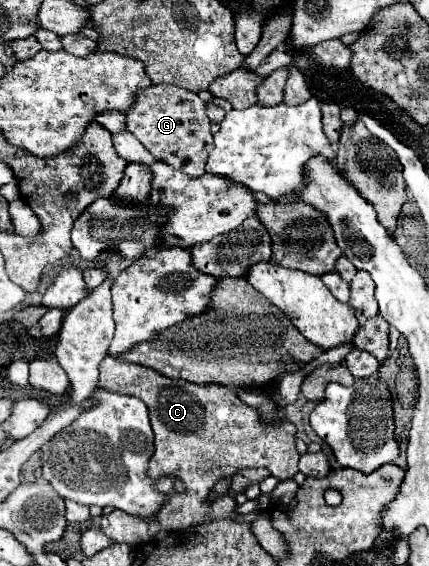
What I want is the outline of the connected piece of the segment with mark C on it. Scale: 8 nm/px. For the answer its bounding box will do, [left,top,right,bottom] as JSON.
[96,356,300,532]

